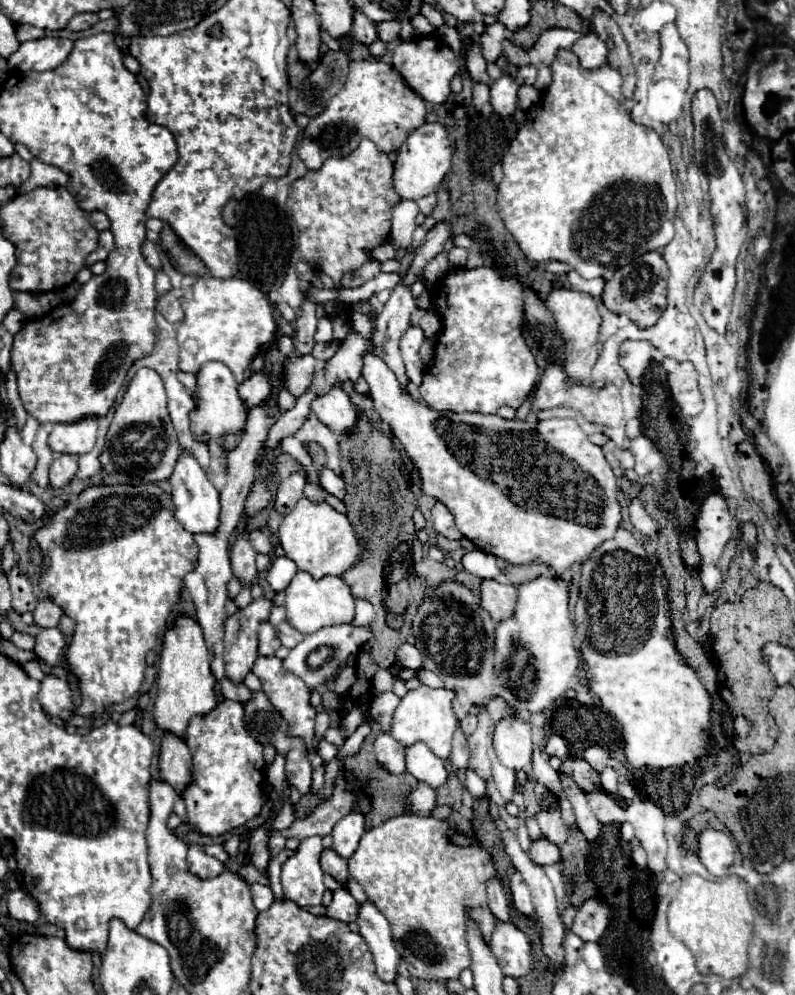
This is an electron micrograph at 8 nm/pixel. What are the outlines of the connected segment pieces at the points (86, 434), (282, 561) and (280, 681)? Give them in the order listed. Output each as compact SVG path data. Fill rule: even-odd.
M94 417L80 419L78 423L56 423L48 437L48 447L54 453L82 455L94 449L98 421Z
M276 557L272 567L268 569L268 583L272 585L274 591L284 591L296 573L298 573L298 567L296 563L292 563L292 559Z
M258 657L252 673L262 681L262 689L272 705L290 725L290 733L302 739L314 735L314 721L308 721L308 689L302 679L284 671L278 657Z

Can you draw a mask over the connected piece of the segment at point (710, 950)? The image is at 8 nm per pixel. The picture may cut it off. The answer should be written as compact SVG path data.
M700 875L682 879L678 895L668 909L668 929L696 957L696 967L702 975L720 975L736 979L748 971L748 945L752 939L754 909L748 901L746 883L736 877L708 881Z

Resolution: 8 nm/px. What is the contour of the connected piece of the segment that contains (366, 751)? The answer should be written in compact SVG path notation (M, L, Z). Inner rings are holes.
M368 713L364 715L364 721L368 721L368 723L372 725L372 731L370 731L370 735L364 739L360 751L344 761L344 767L358 777L358 781L360 781L360 785L362 785L362 791L364 791L366 795L370 795L370 799L372 799L372 811L365 814L365 827L366 830L370 830L384 821L392 819L392 817L410 813L410 805L408 801L406 801L406 798L408 794L416 788L417 780L407 771L399 775L393 775L388 773L388 771L384 771L384 769L378 765L378 761L376 761L376 757L374 757L374 747L372 747L372 745L374 745L374 739L380 735L380 725L374 723Z

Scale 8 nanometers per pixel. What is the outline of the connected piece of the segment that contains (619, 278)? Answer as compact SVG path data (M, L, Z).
M650 251L642 257L638 257L634 263L626 265L614 273L614 281L606 283L606 289L602 293L602 303L606 305L608 311L626 315L640 329L652 327L660 319L660 315L666 307L666 279L668 279L668 267L666 267L662 255L656 251Z

